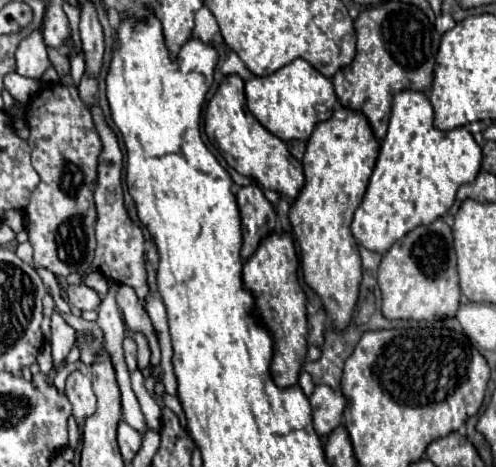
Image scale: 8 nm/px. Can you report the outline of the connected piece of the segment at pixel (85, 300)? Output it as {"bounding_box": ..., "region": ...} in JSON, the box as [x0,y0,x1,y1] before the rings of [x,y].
{"bounding_box":[67,285,101,311],"region":[[[69,285],[67,287],[67,301],[79,309],[79,311],[85,311],[85,309],[97,309],[99,303],[101,303],[101,297],[97,295],[97,291],[93,291],[91,287],[87,285]]]}

